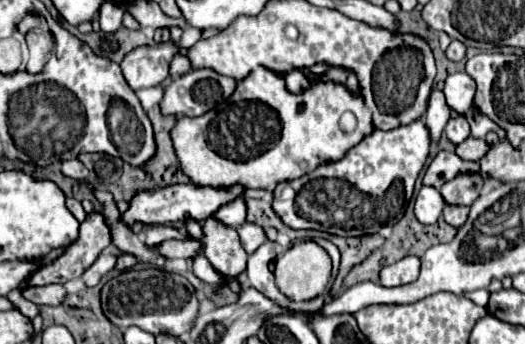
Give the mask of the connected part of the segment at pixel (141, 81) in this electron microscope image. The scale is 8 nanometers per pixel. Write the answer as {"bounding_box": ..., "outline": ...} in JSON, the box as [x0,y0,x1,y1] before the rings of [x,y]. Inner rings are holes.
{"bounding_box":[121,41,177,91],"outline":[[[173,41],[129,51],[121,61],[125,81],[133,91],[161,85],[169,77],[169,63],[177,51]]]}

